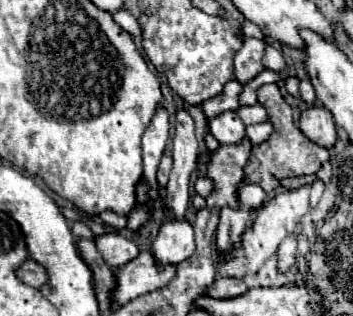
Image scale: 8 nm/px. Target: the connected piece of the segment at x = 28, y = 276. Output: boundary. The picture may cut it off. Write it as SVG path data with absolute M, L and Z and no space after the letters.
M25 261L21 263L21 267L17 267L17 277L29 285L29 287L41 287L45 281L47 281L47 275L45 275L45 269L35 263L35 261Z

